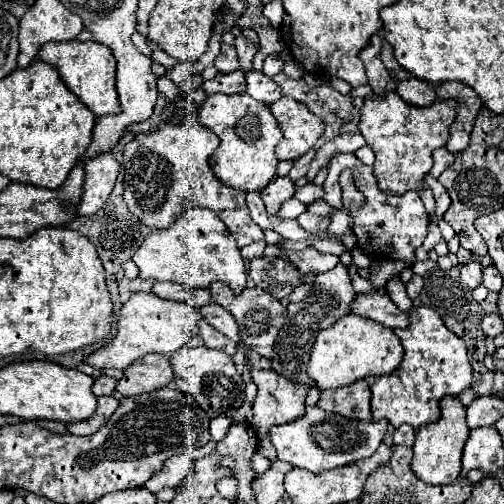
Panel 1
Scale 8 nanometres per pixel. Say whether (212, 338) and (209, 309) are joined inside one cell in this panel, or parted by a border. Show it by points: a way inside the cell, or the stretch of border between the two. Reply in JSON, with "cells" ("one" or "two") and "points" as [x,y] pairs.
{"cells":"two","points":[[203,319],[206,319],[208,324],[214,326],[216,330],[227,336],[231,343],[237,344],[239,347]]}

